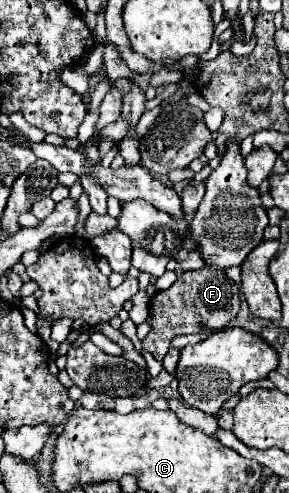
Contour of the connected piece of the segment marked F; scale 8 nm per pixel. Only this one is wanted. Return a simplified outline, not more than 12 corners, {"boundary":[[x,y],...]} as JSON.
{"boundary":[[211,267],[185,271],[151,299],[143,349],[161,361],[173,337],[219,331],[239,287]]}

